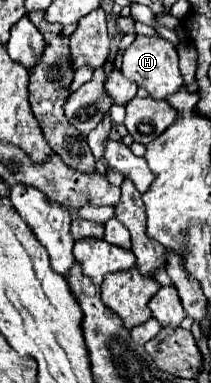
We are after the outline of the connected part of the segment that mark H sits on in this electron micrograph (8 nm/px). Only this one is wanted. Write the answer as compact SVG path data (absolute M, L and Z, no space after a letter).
M138 35L134 39L134 43L124 51L122 73L126 75L126 79L132 79L134 83L138 83L138 87L144 87L152 99L166 99L174 93L178 93L180 87L184 85L180 69L178 69L176 47L158 35L154 35L154 37Z

